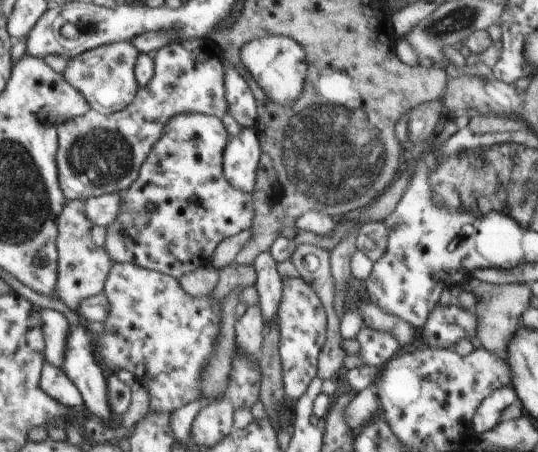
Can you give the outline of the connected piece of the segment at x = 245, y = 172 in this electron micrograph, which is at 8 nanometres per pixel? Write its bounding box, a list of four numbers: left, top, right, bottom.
[223,129,260,193]

